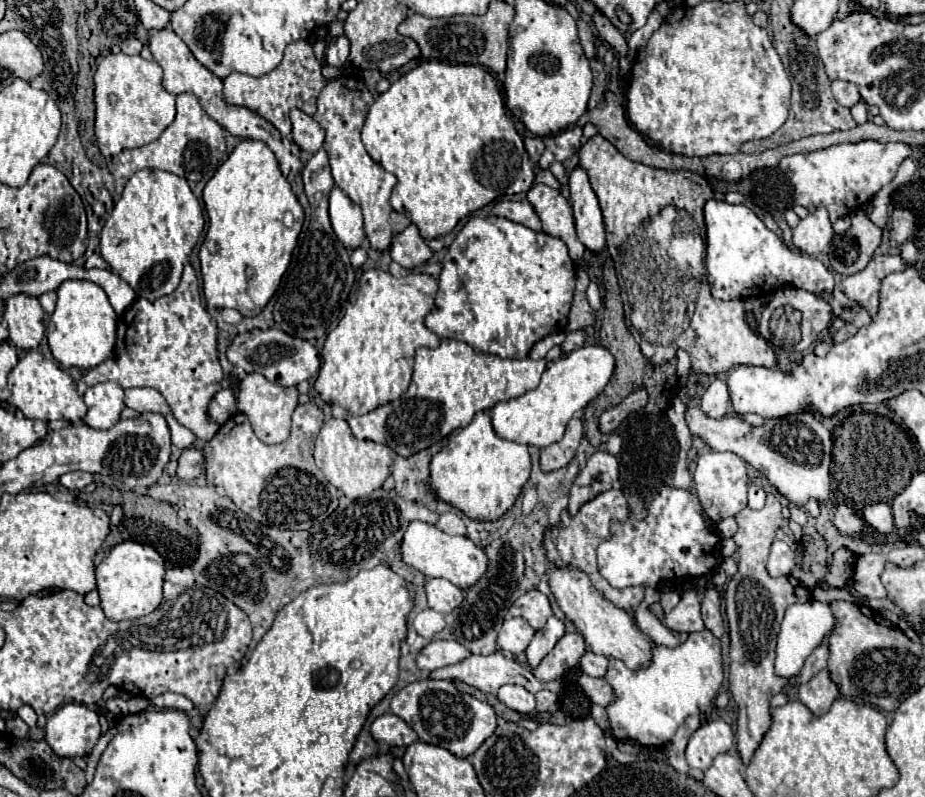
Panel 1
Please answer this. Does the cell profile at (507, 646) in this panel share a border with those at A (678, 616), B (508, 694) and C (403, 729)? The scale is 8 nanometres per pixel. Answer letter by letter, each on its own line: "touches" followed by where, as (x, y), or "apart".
A: apart
B: apart
C: apart

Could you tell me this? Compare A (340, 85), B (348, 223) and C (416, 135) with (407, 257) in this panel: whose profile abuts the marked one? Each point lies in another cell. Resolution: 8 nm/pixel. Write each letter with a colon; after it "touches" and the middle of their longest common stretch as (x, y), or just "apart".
A: touches (391, 240)
B: apart
C: touches (418, 231)

